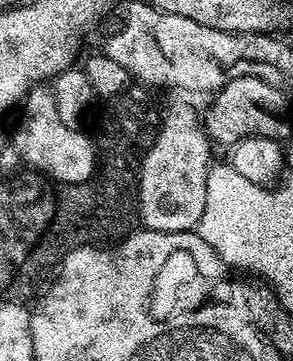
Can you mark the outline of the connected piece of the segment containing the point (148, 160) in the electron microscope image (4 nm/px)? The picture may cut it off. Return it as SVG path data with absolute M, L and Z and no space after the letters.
M181 102L173 106L165 115L160 115L157 137L152 139L150 148L141 158L139 171L139 218L146 230L179 233L193 230L203 216L203 208L207 204L207 188L209 187L209 146L211 139L205 133L202 115L187 103Z

